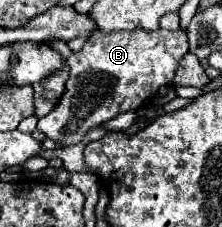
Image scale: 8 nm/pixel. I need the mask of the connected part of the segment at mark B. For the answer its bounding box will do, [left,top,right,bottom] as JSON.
[37,30,189,146]

